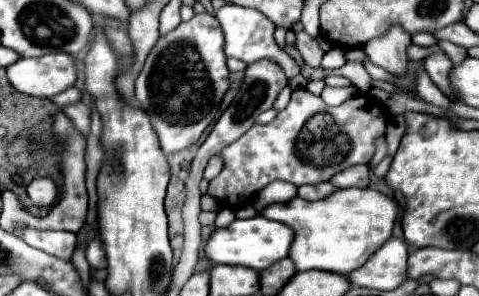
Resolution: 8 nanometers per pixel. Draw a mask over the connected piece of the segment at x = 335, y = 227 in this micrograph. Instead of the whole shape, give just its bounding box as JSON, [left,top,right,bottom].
[262,188,398,274]

